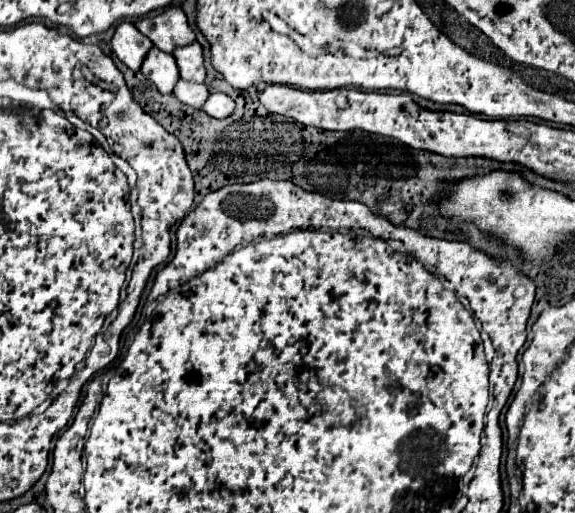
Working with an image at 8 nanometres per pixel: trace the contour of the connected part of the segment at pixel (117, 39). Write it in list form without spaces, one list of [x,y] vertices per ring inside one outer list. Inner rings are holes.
[[[120,22],[112,36],[112,50],[130,70],[138,72],[146,52],[152,48],[152,42],[142,36],[132,22]]]

